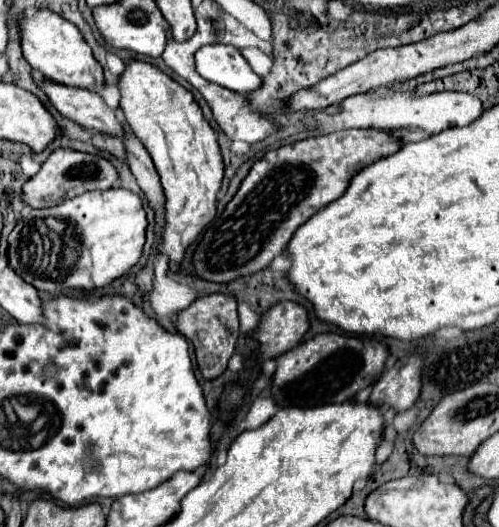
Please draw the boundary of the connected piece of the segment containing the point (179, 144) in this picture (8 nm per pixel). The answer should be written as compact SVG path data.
M129 59L117 83L121 91L119 107L131 131L143 141L153 157L167 197L167 215L161 249L169 255L169 267L177 269L185 249L197 239L203 227L215 217L217 193L223 181L223 157L215 131L205 121L193 95L167 77L159 67Z

